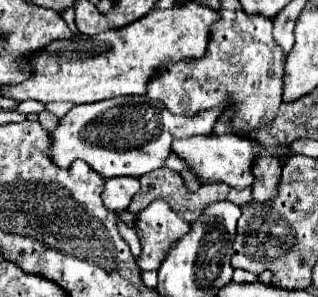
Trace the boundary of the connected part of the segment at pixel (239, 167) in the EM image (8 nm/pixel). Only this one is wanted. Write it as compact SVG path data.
M211 133L211 137L189 137L189 139L173 141L171 151L189 165L189 169L195 173L195 177L199 179L201 185L221 181L229 187L245 189L245 187L251 187L251 183L253 183L253 175L251 175L253 145L263 147L253 139L245 139L245 137L237 137L237 135L215 135L215 133Z

